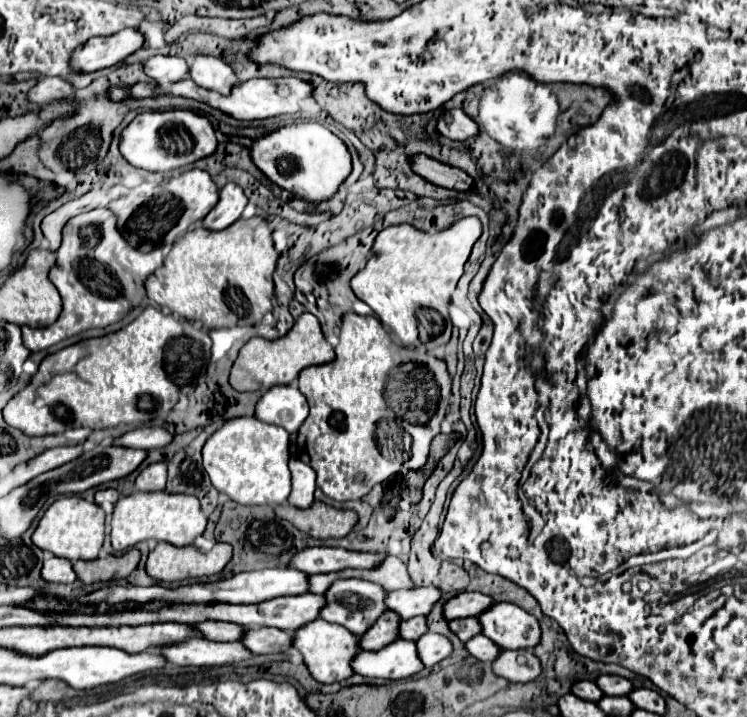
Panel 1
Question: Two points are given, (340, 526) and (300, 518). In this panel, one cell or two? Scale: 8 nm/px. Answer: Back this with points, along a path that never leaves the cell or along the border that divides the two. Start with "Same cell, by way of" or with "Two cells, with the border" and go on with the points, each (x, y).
Same cell, by way of (320, 526)

